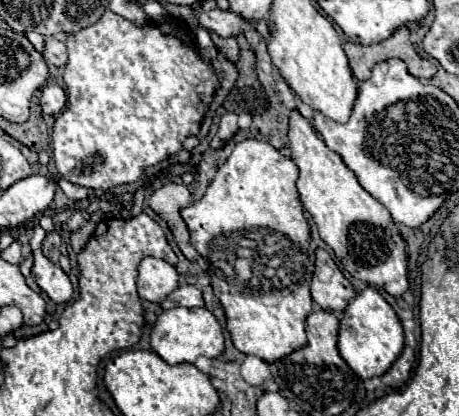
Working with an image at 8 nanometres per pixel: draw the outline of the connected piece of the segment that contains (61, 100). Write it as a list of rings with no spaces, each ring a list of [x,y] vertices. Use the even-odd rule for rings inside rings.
[[[46,85],[42,89],[40,105],[42,105],[42,113],[58,117],[62,113],[64,105],[66,105],[66,95],[64,95],[64,91],[58,85]]]

